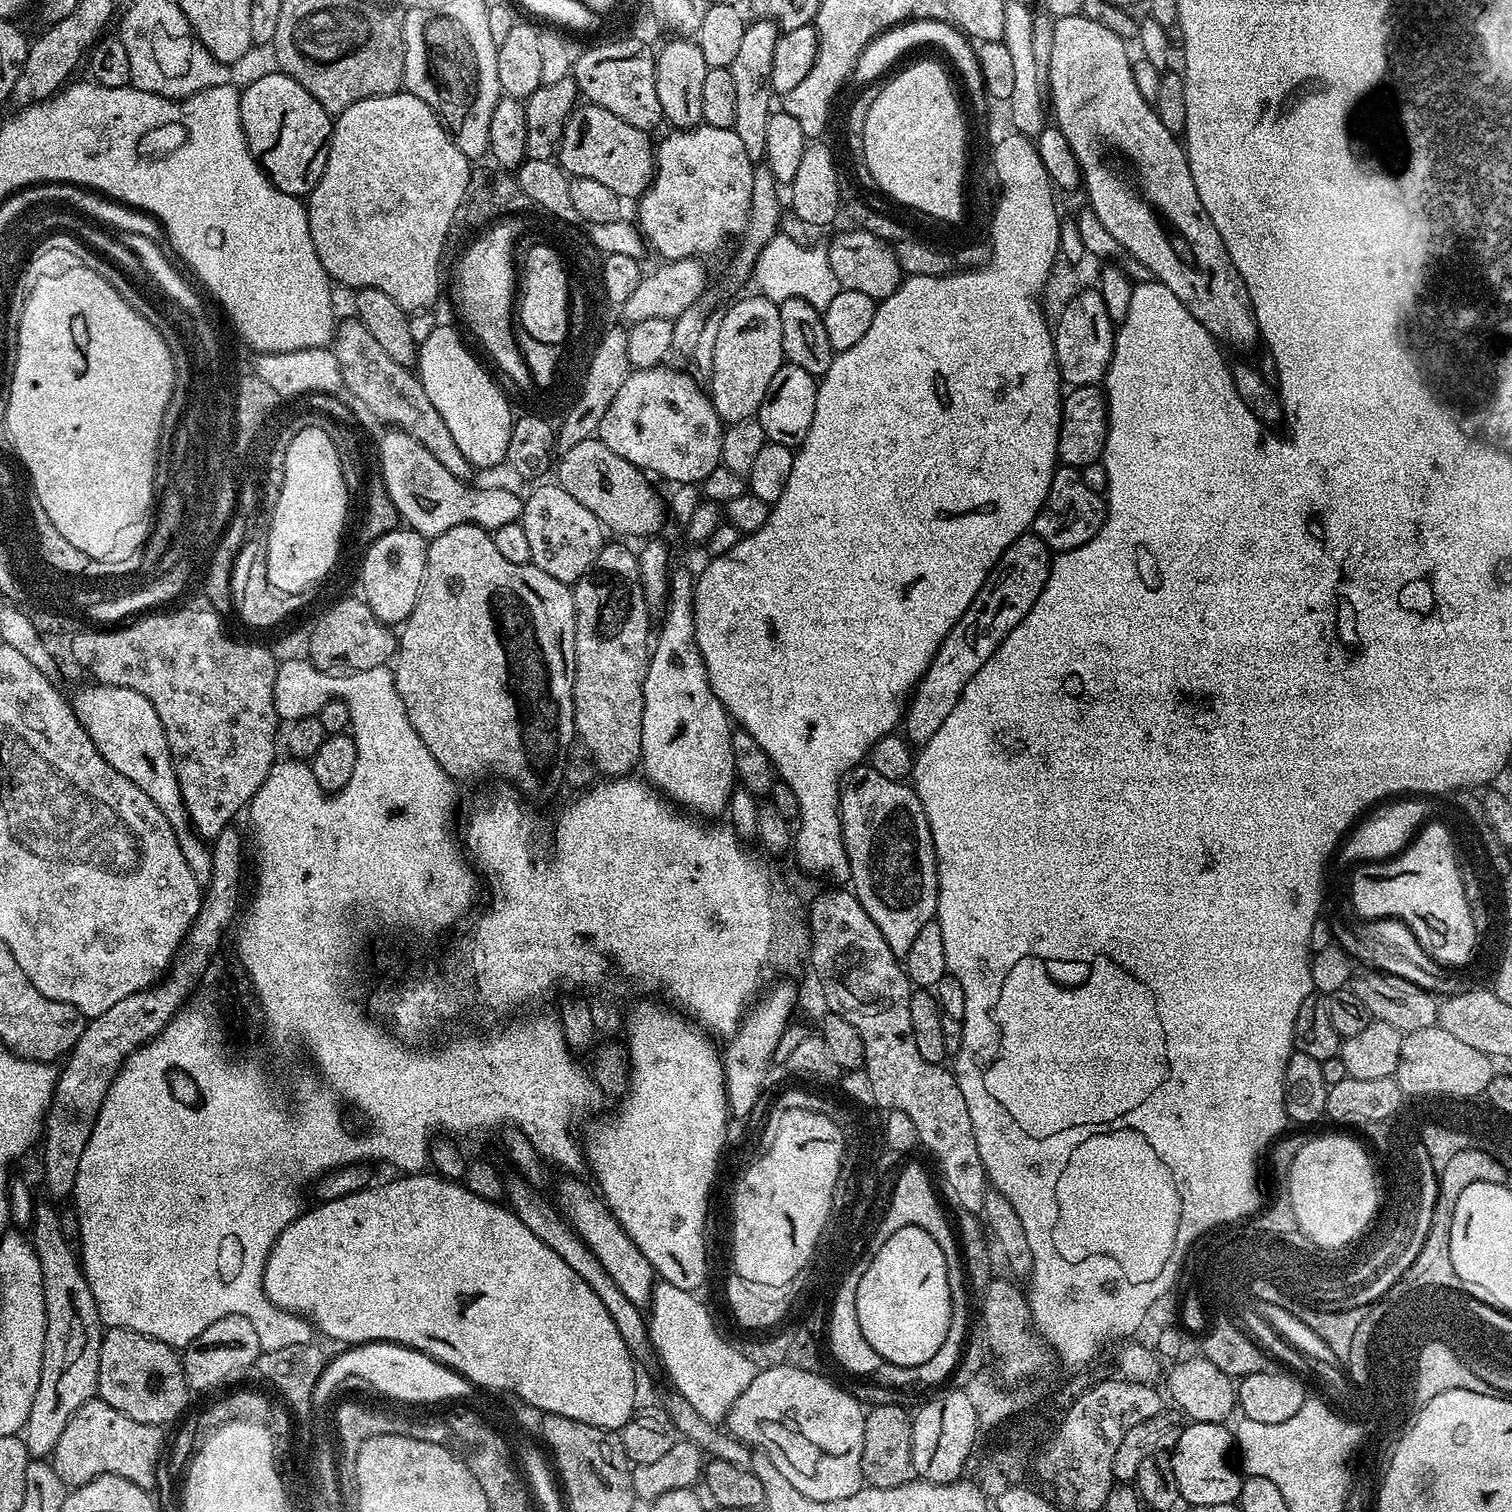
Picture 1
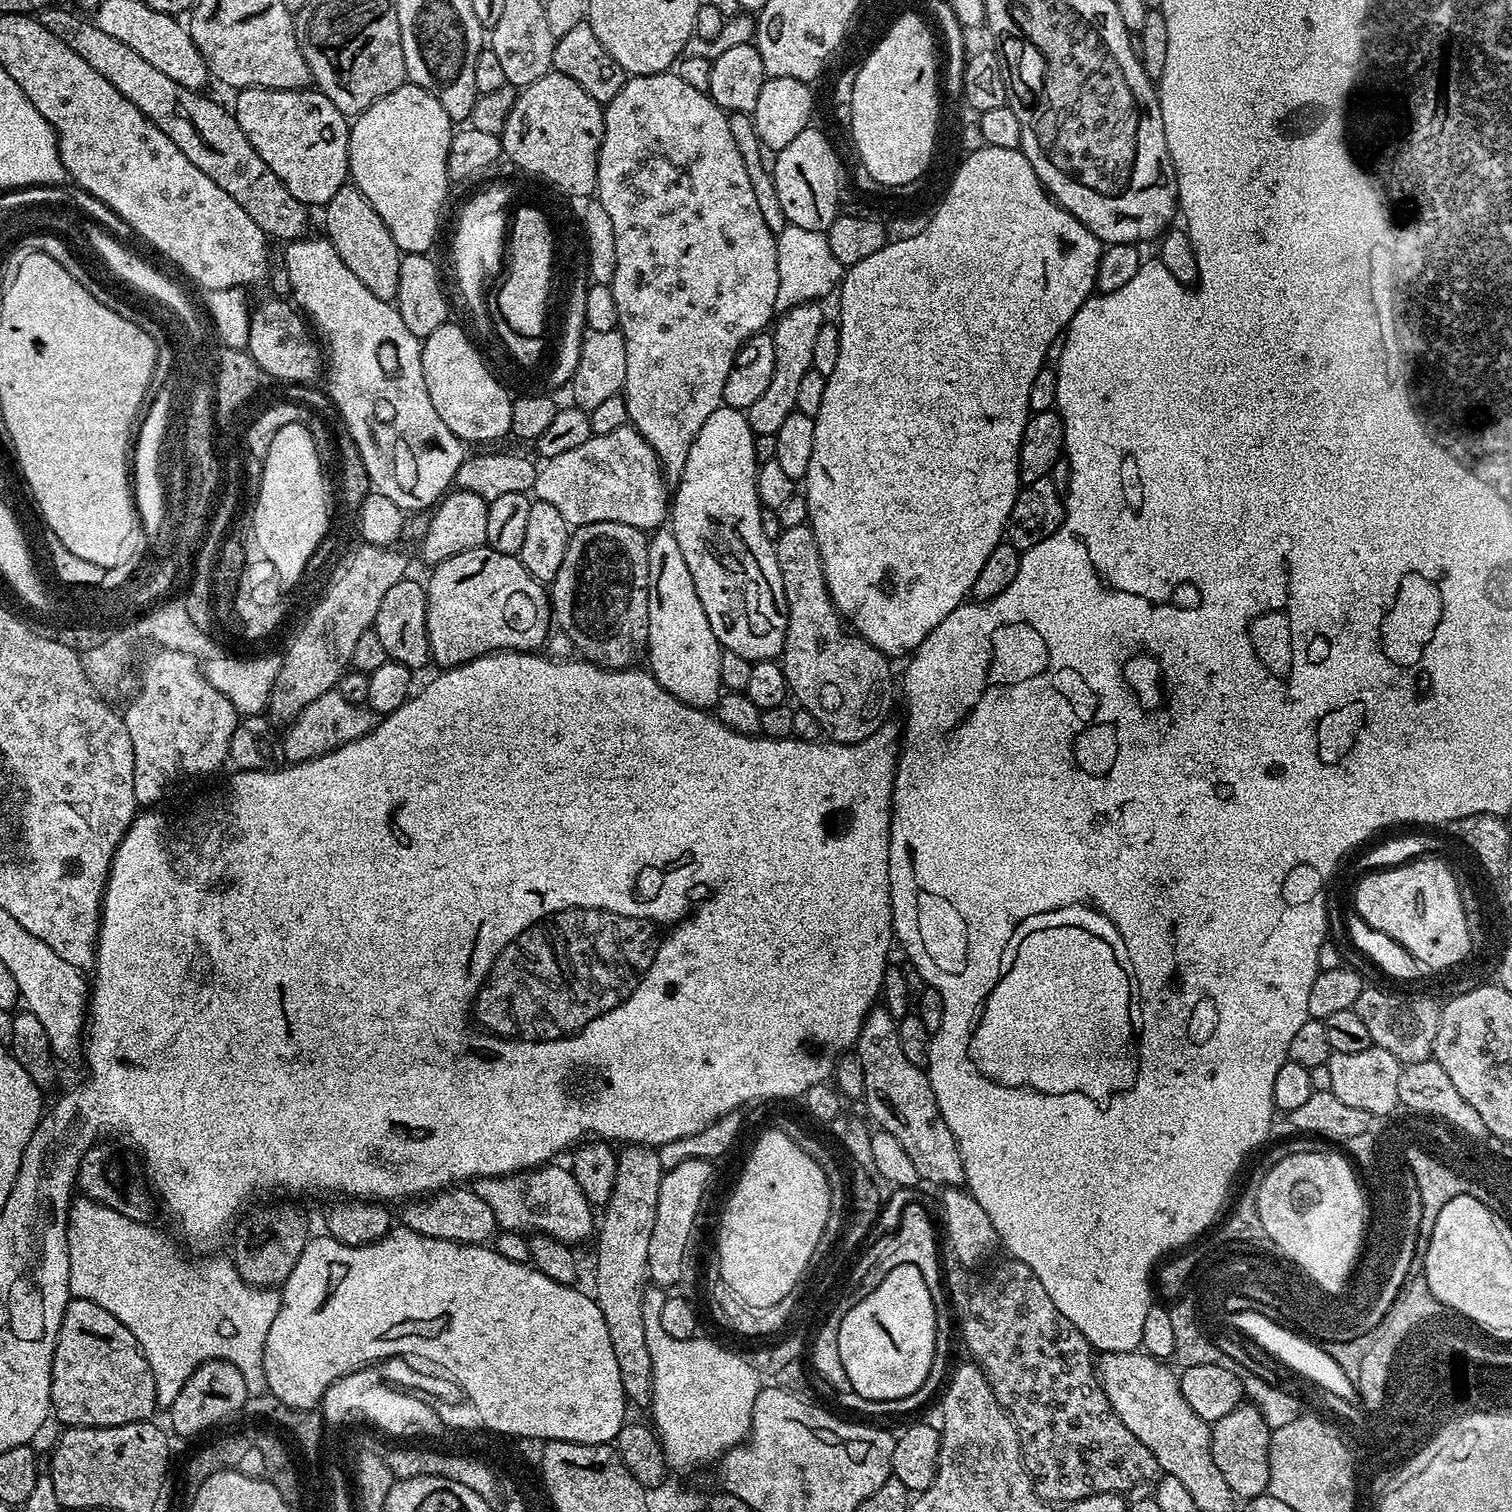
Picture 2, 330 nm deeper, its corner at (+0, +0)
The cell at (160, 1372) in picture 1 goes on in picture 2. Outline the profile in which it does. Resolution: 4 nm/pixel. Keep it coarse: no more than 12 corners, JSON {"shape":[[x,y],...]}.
{"shape":[[72,1298],[51,1411],[109,1428],[157,1411],[156,1379],[110,1310]]}

